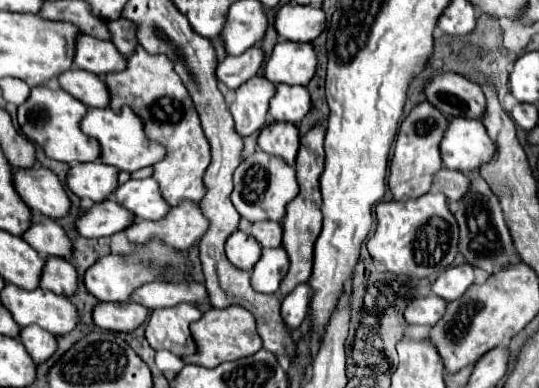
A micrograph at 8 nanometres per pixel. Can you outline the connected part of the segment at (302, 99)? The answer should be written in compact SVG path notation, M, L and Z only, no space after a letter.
M278 85L276 95L270 99L270 115L274 121L300 123L308 111L310 111L310 93L302 85Z

